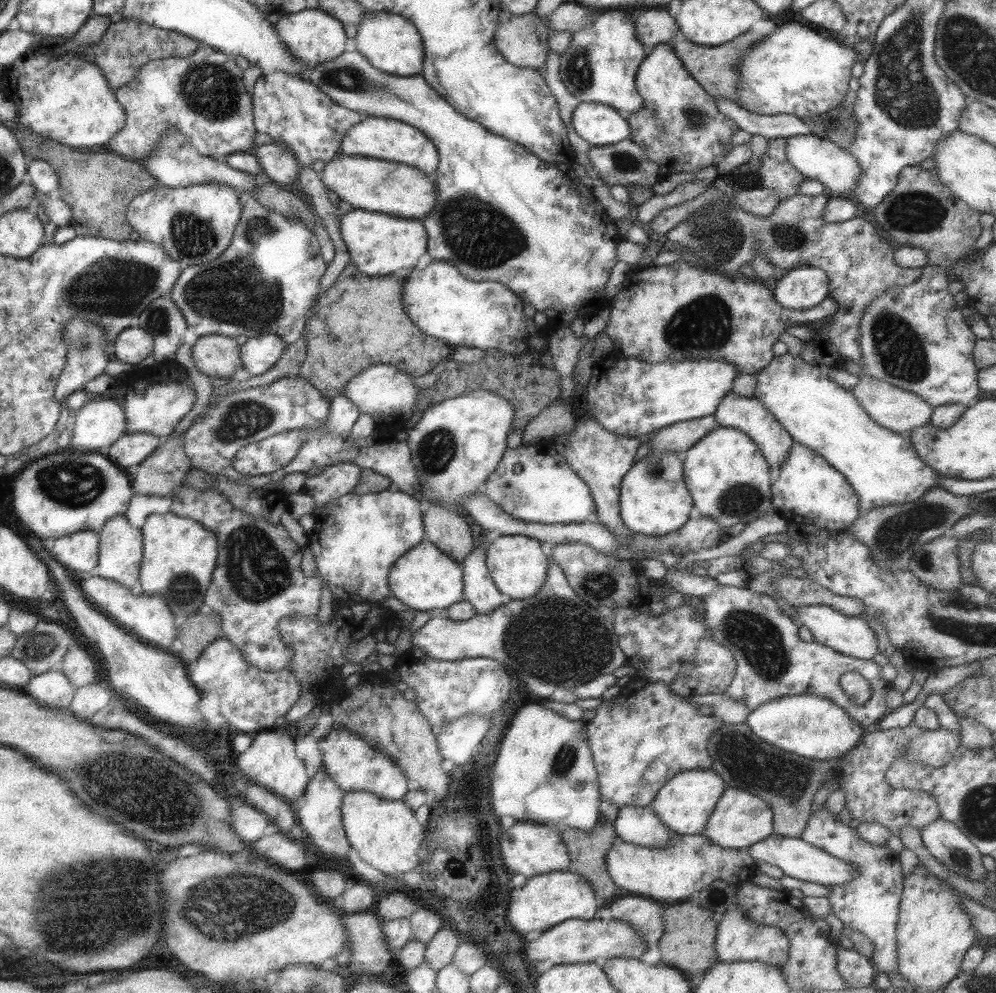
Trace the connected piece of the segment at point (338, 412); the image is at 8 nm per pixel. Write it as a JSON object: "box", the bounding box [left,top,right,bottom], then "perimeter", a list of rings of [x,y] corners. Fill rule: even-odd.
{"box":[321,394,359,434],"perimeter":[[[340,394],[331,399],[329,415],[321,428],[327,434],[349,434],[359,414],[359,408]]]}

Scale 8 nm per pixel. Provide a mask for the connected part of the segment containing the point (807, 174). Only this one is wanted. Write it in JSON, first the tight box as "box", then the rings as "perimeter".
{"box":[786,135,860,197],"perimeter":[[[816,135],[793,136],[786,139],[786,158],[788,162],[806,179],[814,179],[824,185],[830,197],[849,196],[860,176],[857,160],[847,151],[830,140]]]}

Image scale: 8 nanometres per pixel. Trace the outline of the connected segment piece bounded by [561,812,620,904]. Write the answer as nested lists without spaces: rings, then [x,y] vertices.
[[[600,812],[600,819],[598,819],[598,824],[592,832],[582,832],[575,828],[567,828],[561,833],[561,837],[567,845],[572,868],[574,868],[576,873],[583,876],[591,883],[595,894],[602,896],[605,902],[608,902],[609,904],[620,896],[617,886],[612,882],[609,872],[607,871],[606,862],[607,852],[615,843],[618,836],[615,833],[614,825],[606,821],[604,814]]]

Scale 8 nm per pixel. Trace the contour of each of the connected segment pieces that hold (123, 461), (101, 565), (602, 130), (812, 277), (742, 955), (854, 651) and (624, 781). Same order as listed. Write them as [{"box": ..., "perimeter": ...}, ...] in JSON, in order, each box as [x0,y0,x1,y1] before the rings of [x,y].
[{"box":[105,432,162,469],"perimeter":[[[145,432],[125,433],[107,448],[105,456],[116,465],[128,469],[144,462],[161,443],[162,438]]]},{"box":[97,514,143,595],"perimeter":[[[117,514],[106,522],[99,530],[99,555],[97,560],[97,575],[112,580],[133,591],[135,595],[142,595],[139,572],[143,557],[143,536],[141,529],[132,526],[124,514]]]},{"box":[571,102,631,146],"perimeter":[[[579,102],[576,105],[571,127],[591,146],[608,146],[631,134],[627,117],[619,110],[591,102]]]},{"box":[773,267,829,310],"perimeter":[[[799,267],[776,283],[773,294],[776,302],[787,309],[806,310],[829,296],[829,280],[818,268]]]},{"box":[715,906,789,966],"perimeter":[[[734,906],[725,912],[718,923],[715,936],[715,951],[718,963],[731,962],[765,962],[766,964],[782,966],[788,961],[789,938],[782,930],[775,927],[758,926],[750,920],[739,906]]]},{"box":[795,606,878,660],"perimeter":[[[797,606],[795,609],[800,627],[808,628],[817,643],[860,660],[870,660],[878,653],[876,633],[868,625],[867,618],[840,614],[829,606]]]},{"box":[585,674,722,808],"perimeter":[[[632,674],[632,678],[629,683],[621,688],[620,693],[610,700],[602,702],[602,704],[596,709],[596,715],[591,720],[585,722],[586,739],[588,747],[591,750],[593,761],[597,770],[599,791],[604,798],[608,798],[610,802],[622,808],[624,805],[630,806],[648,806],[654,800],[659,788],[662,788],[673,776],[680,774],[687,770],[708,770],[711,768],[711,758],[708,754],[708,738],[710,734],[714,734],[716,729],[722,724],[718,718],[714,716],[700,715],[700,707],[690,699],[684,699],[682,696],[678,696],[670,690],[670,686],[664,685],[662,682],[648,681],[642,676]]]}]

